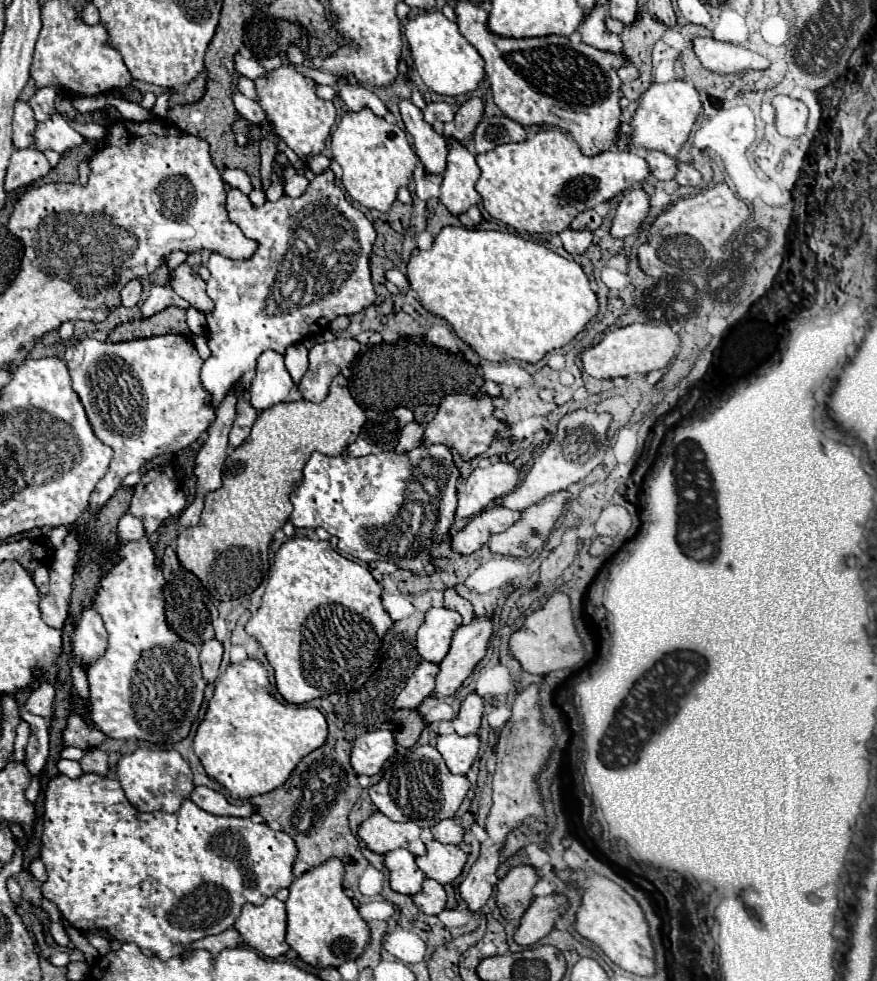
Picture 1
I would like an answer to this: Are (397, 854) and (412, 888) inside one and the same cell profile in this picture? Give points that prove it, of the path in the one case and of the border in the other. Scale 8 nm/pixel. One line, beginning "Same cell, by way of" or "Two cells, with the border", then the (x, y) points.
Same cell, by way of (408, 872)

